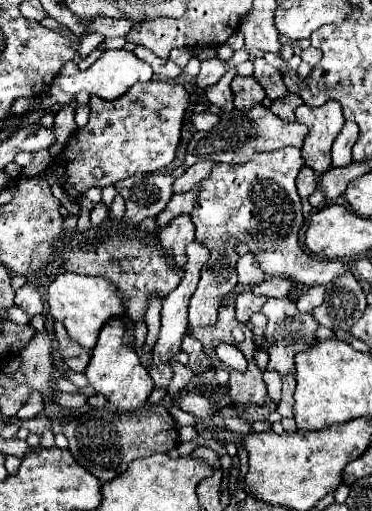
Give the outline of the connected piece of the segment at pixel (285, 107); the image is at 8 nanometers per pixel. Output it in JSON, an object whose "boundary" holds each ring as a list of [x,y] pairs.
{"boundary":[[[287,94],[287,96],[283,96],[283,98],[273,100],[271,110],[273,110],[273,114],[277,114],[279,118],[283,118],[283,120],[287,120],[287,122],[293,122],[293,120],[295,120],[295,108],[301,106],[301,104],[303,104],[301,96],[297,96],[297,94]]]}

